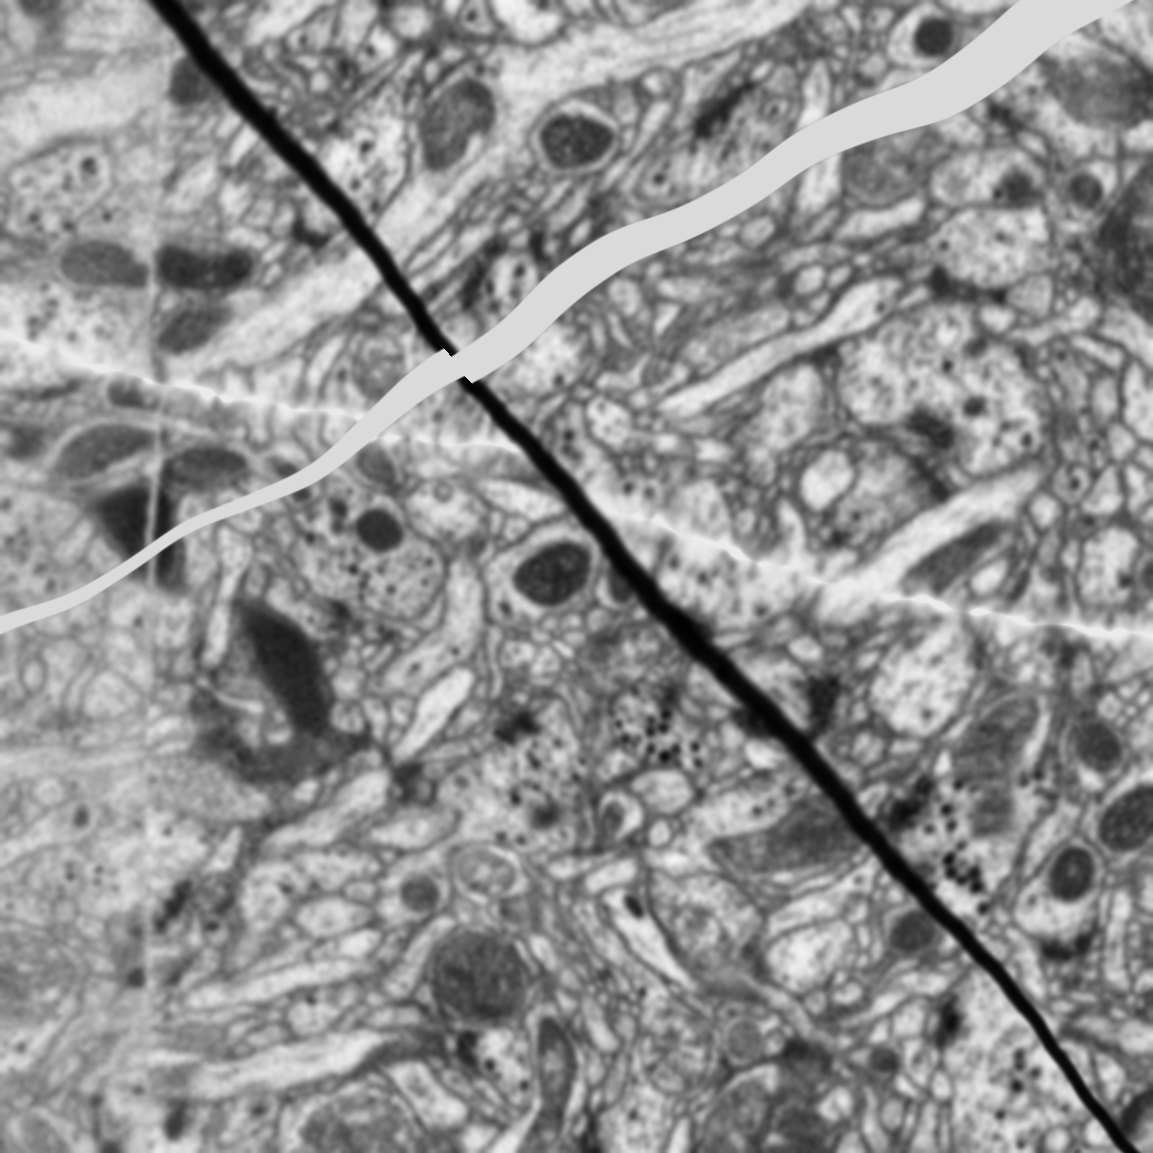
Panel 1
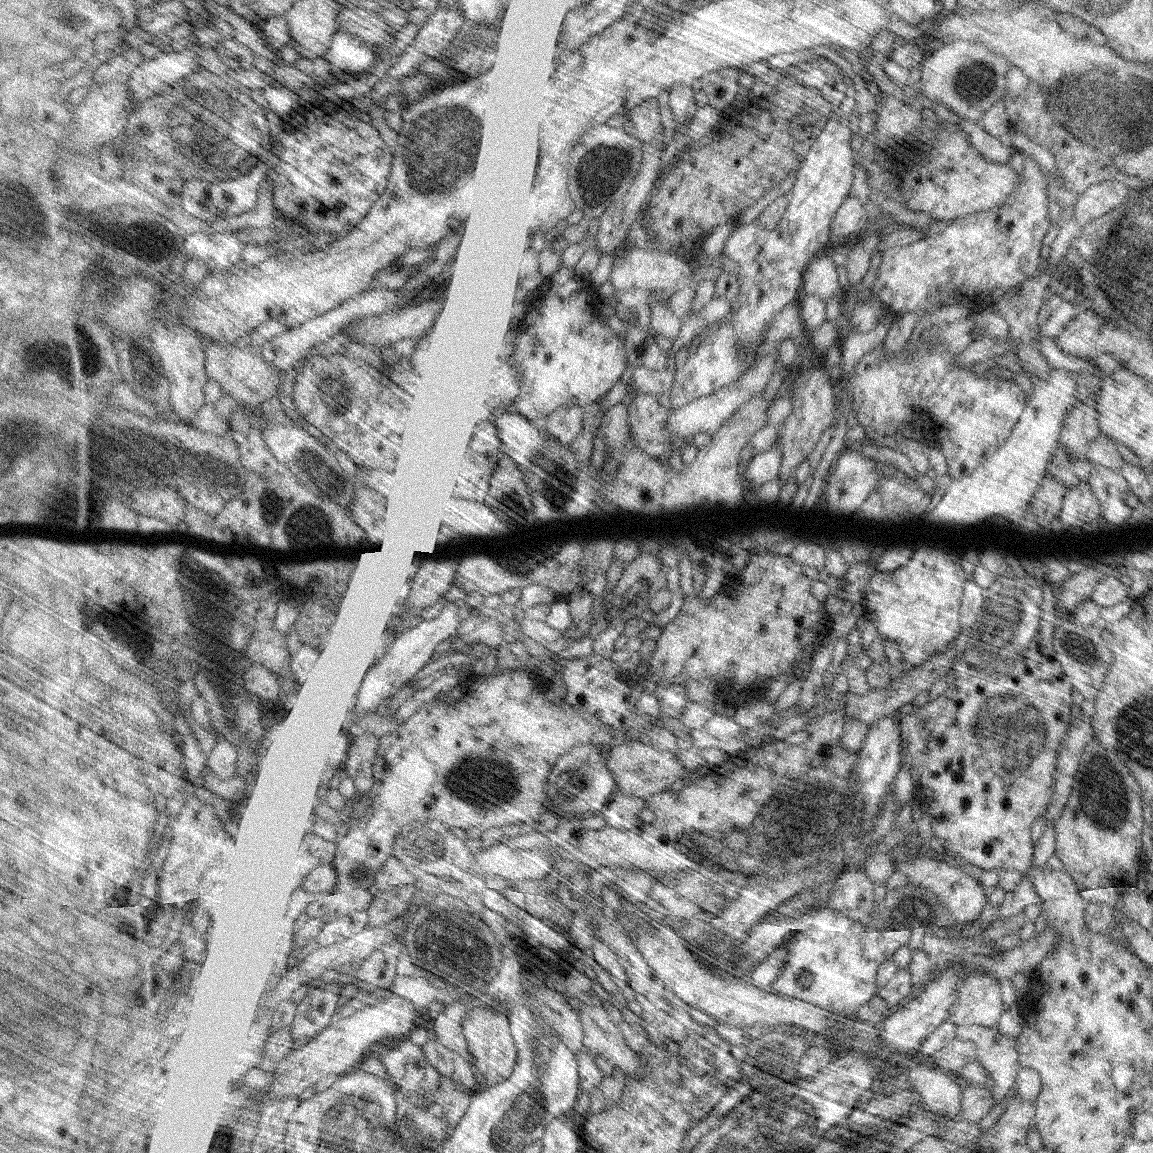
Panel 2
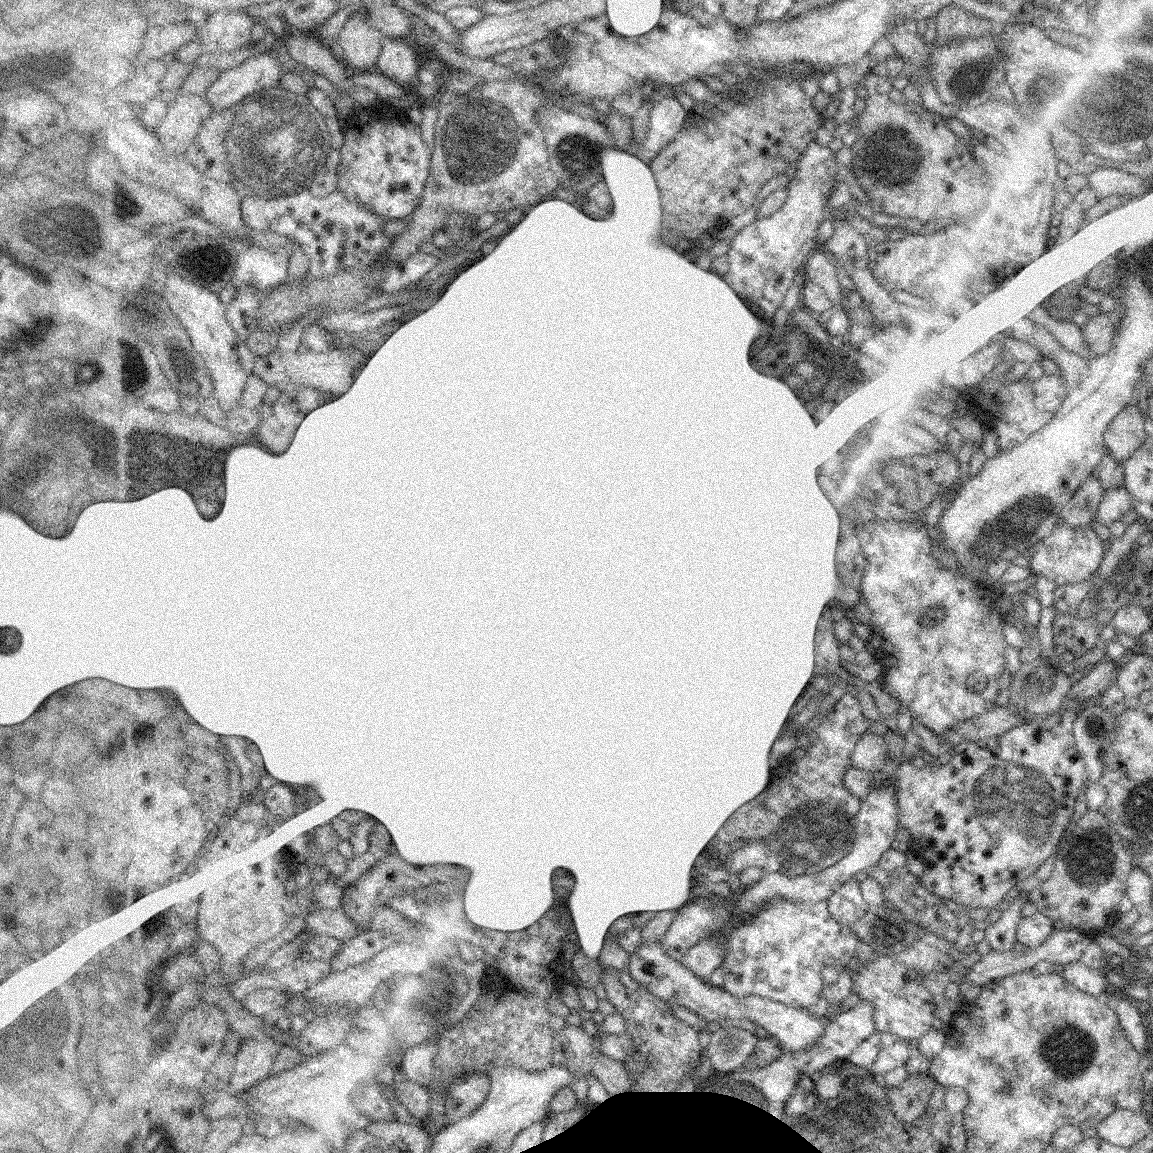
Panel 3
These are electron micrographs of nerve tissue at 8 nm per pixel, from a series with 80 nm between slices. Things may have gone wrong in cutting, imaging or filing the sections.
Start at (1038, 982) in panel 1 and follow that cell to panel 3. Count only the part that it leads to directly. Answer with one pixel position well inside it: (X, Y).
(1091, 981)

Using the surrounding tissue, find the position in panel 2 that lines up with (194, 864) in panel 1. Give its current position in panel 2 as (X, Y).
(132, 856)

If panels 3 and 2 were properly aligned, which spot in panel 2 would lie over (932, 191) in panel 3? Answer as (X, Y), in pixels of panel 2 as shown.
(943, 191)

